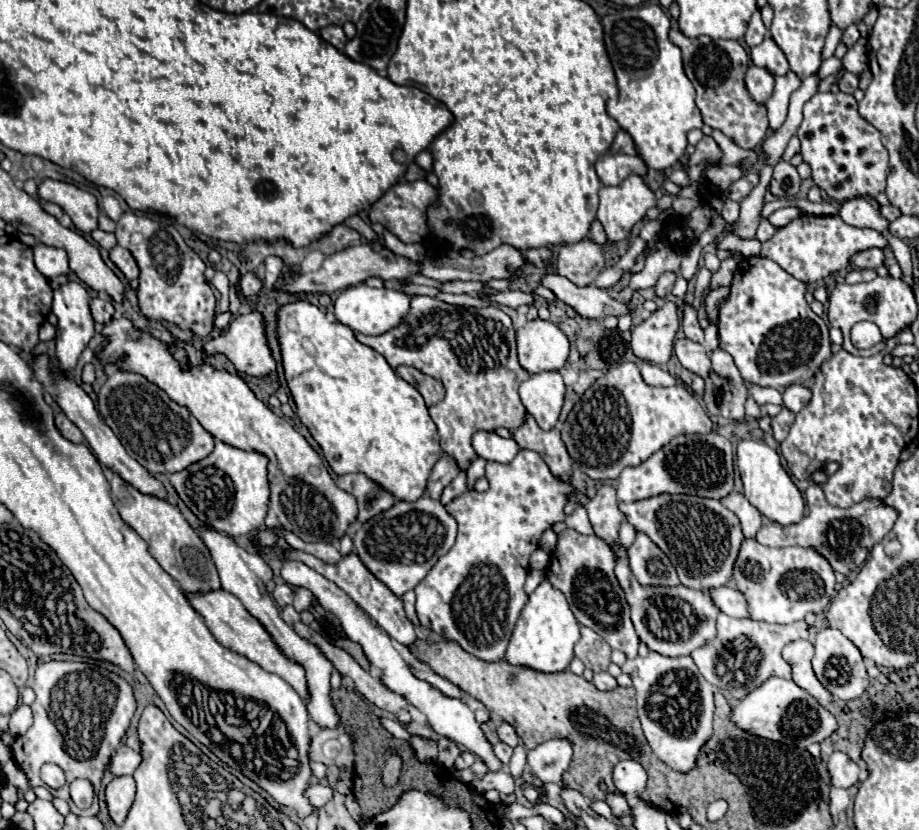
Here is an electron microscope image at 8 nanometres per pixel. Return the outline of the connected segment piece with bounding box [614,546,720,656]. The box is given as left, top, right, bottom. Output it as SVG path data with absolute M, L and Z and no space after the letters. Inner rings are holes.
M616 546L614 554L616 578L628 596L628 604L632 604L632 622L636 634L650 650L664 656L688 656L692 654L692 650L702 648L716 638L716 618L720 614L720 608L712 602L710 596L684 586L644 588L636 584L636 578L632 576L626 550L622 546Z

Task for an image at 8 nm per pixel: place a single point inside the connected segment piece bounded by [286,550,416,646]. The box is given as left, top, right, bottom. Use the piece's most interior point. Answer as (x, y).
(385, 609)

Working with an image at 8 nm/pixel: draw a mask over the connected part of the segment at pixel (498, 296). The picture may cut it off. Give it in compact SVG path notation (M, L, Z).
M506 290L506 292L496 292L494 296L488 296L488 300L494 300L498 304L506 304L510 308L518 308L520 304L532 304L534 298L530 294L524 294L524 292L512 292L512 290Z

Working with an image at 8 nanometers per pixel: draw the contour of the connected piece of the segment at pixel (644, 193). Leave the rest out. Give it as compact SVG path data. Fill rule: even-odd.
M632 174L620 186L600 188L598 220L610 242L620 242L630 236L636 222L646 216L646 210L656 204L654 192L648 188L644 178Z

